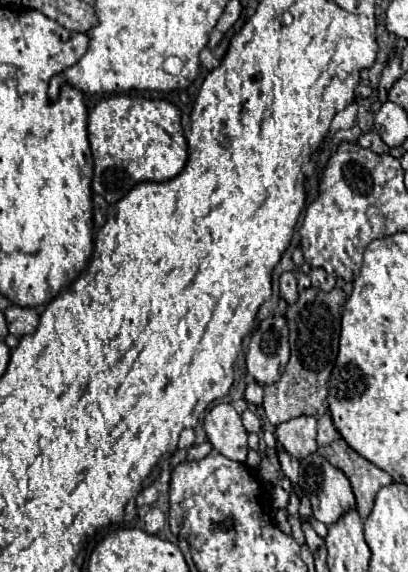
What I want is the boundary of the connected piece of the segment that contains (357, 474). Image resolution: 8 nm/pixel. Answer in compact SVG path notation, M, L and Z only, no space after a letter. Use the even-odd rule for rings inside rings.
M326 412L324 416L318 418L318 452L320 452L332 466L338 466L340 470L344 470L344 474L348 476L348 480L350 480L350 484L352 484L354 496L356 496L356 510L358 510L360 518L366 520L368 514L370 514L370 510L372 510L376 492L378 492L382 486L392 484L390 474L386 474L384 470L380 470L378 466L374 466L374 464L368 462L366 458L362 458L358 452L354 452L354 450L346 444L346 440L344 440L344 438L340 436L340 432L336 430L330 412Z

